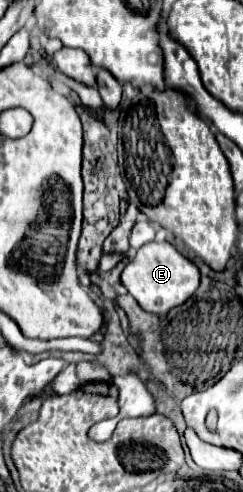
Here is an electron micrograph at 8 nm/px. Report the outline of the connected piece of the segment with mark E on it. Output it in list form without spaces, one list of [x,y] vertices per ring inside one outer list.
[[[148,242],[126,264],[120,282],[134,296],[142,310],[156,316],[166,316],[170,308],[184,304],[196,292],[200,286],[200,270],[170,242]]]

